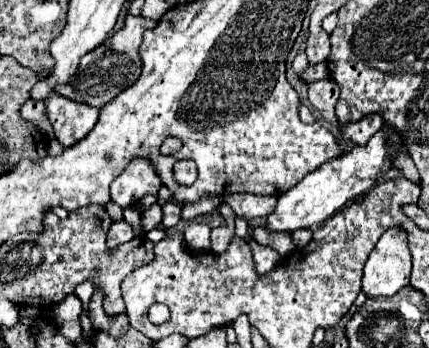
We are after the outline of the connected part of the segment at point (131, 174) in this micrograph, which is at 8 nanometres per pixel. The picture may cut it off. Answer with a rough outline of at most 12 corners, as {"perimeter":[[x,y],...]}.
{"perimeter":[[135,158],[111,184],[111,200],[135,206],[157,196],[161,180],[145,158]]}

